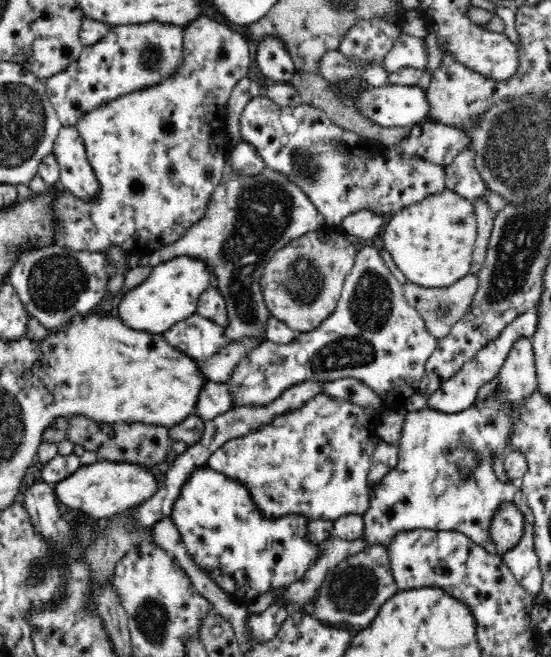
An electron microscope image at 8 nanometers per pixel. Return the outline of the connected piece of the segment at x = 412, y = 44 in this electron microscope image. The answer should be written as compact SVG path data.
M402 32L400 40L385 56L383 71L390 75L405 67L424 70L429 61L430 53L428 53L428 45L424 38L405 35Z

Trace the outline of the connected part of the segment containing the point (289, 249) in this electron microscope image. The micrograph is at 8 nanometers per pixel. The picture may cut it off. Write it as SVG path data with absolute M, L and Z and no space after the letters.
M325 225L320 230L291 240L272 255L260 278L266 309L292 331L306 333L315 330L336 310L355 256L356 248L340 226Z

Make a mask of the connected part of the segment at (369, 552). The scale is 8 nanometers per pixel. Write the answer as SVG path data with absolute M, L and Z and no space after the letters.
M369 544L364 551L342 560L332 572L328 572L311 607L316 618L333 626L348 627L353 632L366 628L382 604L399 591L392 576L388 550L384 544Z

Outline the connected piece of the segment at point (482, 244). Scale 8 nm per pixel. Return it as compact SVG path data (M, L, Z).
M487 190L482 198L473 201L474 210L476 211L476 221L478 221L477 237L473 248L472 260L470 264L470 273L476 274L483 267L486 260L487 246L493 229L495 215L489 211L485 205L485 196L490 193Z

